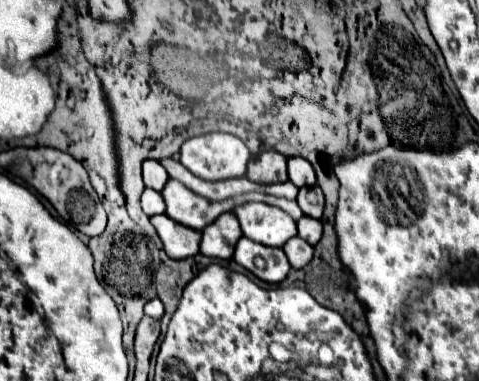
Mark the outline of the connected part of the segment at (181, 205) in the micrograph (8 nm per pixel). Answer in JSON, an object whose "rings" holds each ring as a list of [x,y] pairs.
{"rings":[[[169,180],[163,188],[163,198],[165,198],[165,204],[167,204],[167,216],[173,218],[175,222],[179,224],[185,224],[189,228],[195,228],[195,230],[201,230],[205,228],[207,224],[211,224],[217,216],[221,216],[223,212],[231,212],[235,206],[239,204],[245,204],[245,202],[265,202],[265,204],[271,204],[271,206],[277,206],[281,210],[285,210],[293,220],[299,220],[303,216],[299,204],[295,200],[287,200],[287,198],[277,198],[277,196],[269,196],[269,194],[259,194],[259,192],[247,192],[247,194],[239,194],[239,196],[231,196],[227,200],[221,200],[221,202],[211,202],[195,192],[191,192],[189,188],[185,188],[181,182],[177,180]]]}

